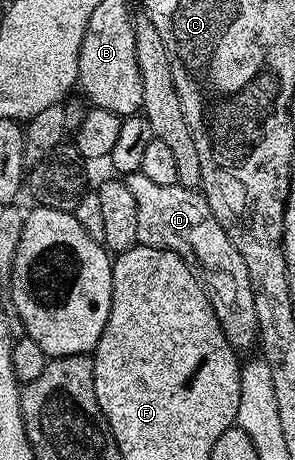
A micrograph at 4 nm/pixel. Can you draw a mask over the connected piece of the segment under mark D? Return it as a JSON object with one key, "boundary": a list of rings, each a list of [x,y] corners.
{"boundary":[[[141,173],[126,175],[125,181],[129,192],[133,192],[133,200],[137,202],[139,242],[144,246],[173,250],[194,263],[200,271],[203,269],[219,285],[219,298],[224,306],[223,310],[222,306],[216,309],[215,315],[229,344],[239,352],[244,352],[251,345],[254,347],[259,336],[259,325],[249,268],[245,268],[241,252],[233,248],[233,240],[225,236],[225,228],[221,228],[217,216],[213,216],[206,197],[199,190],[186,190],[181,185],[156,184]]]}

